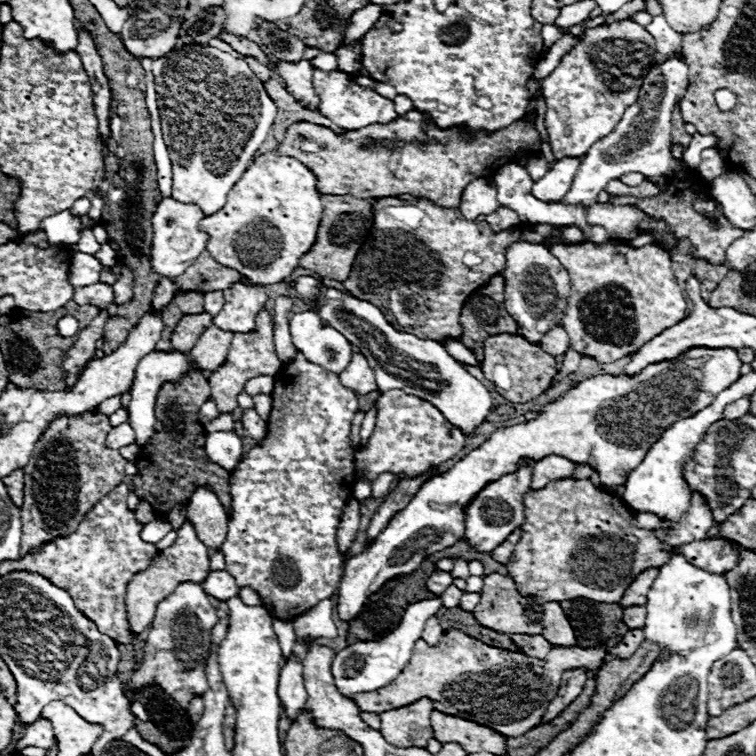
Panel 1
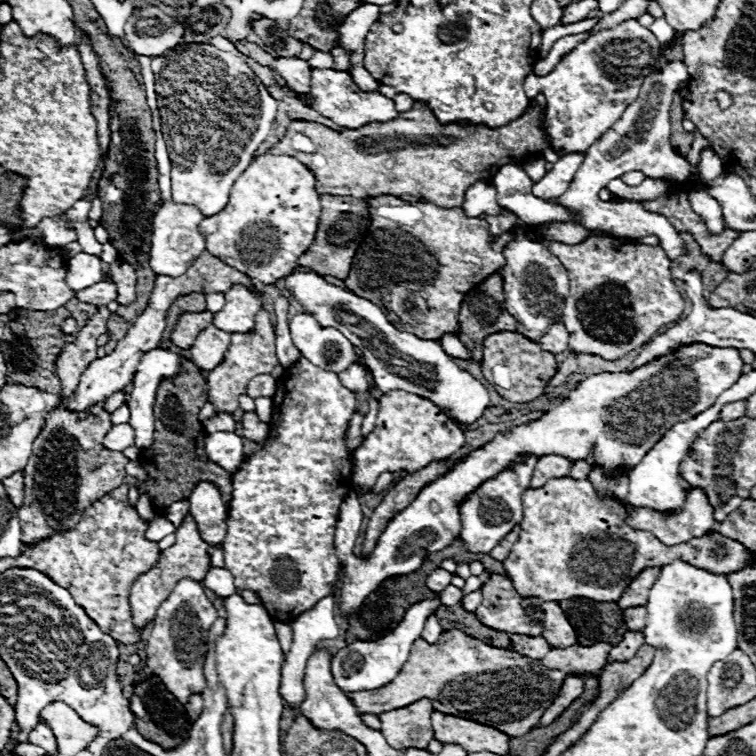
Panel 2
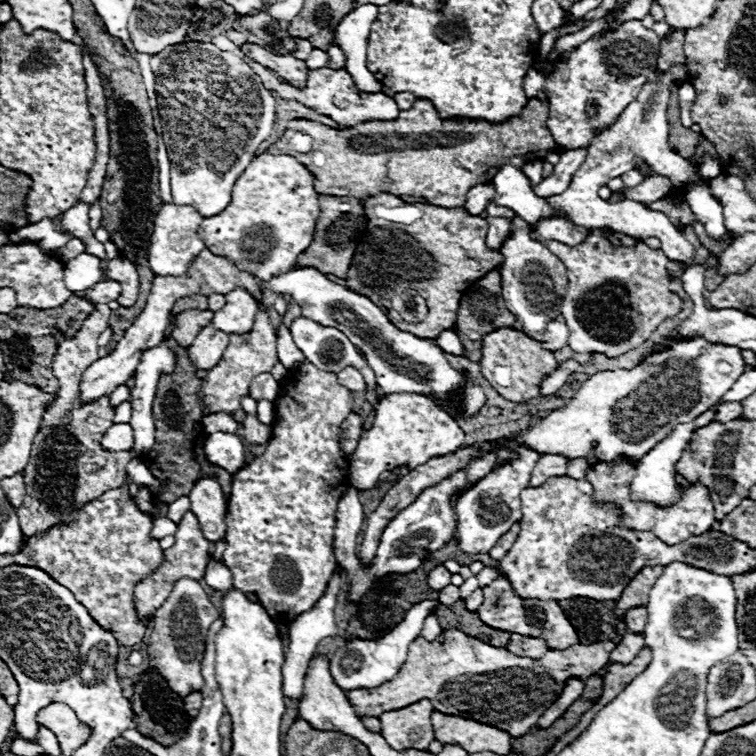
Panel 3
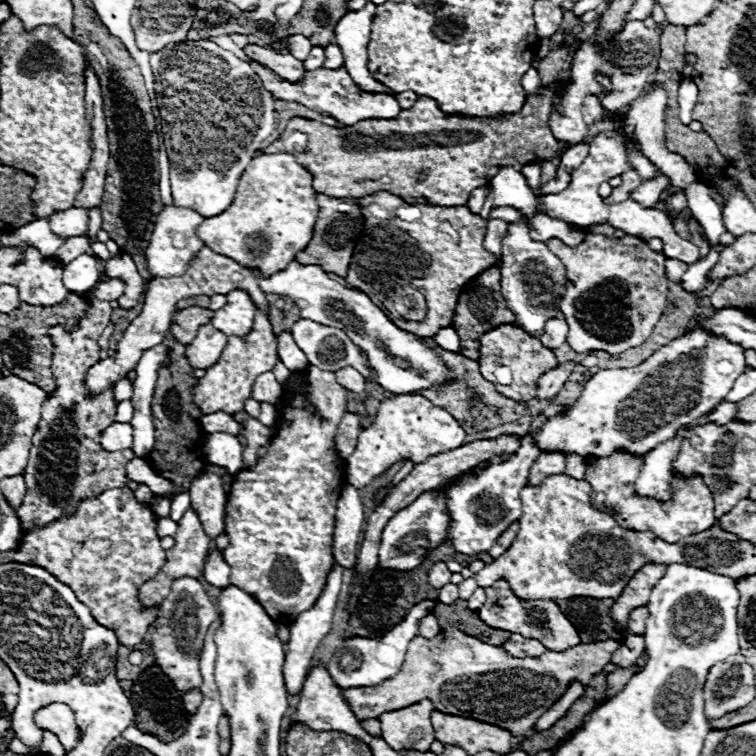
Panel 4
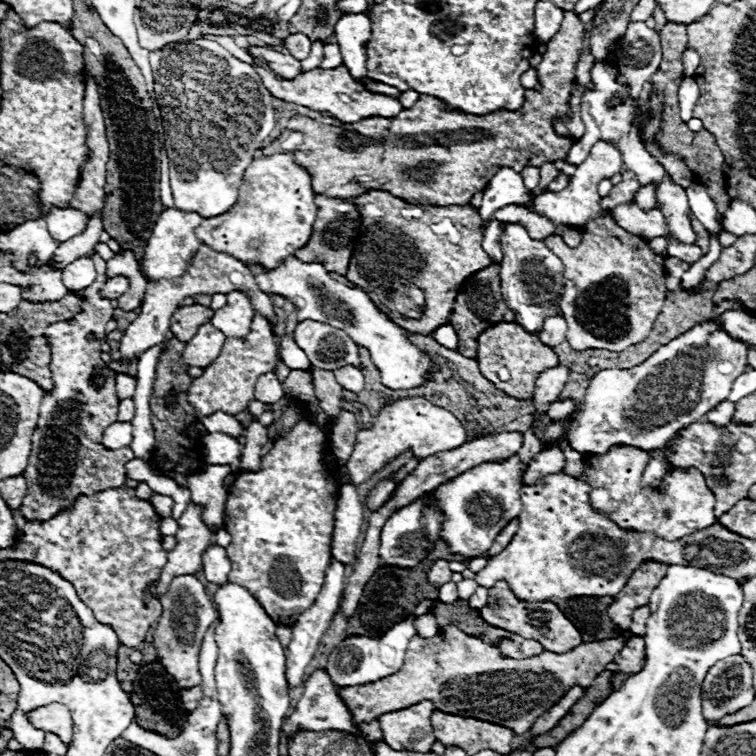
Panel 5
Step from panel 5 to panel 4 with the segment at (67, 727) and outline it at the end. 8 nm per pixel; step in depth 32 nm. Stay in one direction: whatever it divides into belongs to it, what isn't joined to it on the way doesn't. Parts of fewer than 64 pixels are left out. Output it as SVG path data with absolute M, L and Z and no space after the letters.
M48 704L34 712L34 724L42 730L54 732L60 740L66 752L78 742L78 726L74 722L74 714L66 704Z

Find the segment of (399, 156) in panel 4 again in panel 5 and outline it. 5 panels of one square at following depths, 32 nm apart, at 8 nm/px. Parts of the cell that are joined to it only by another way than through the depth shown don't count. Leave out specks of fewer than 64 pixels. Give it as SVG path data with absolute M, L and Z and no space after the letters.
M566 10L558 36L554 36L554 40L548 42L546 54L542 56L542 62L536 66L540 90L526 90L526 100L522 108L518 108L516 112L496 110L486 116L474 116L462 110L448 110L442 100L422 94L418 104L414 104L412 108L404 108L394 118L370 116L356 124L328 126L306 116L292 116L288 120L286 130L270 146L266 146L262 154L264 156L278 154L280 142L290 132L300 132L304 136L304 142L294 152L294 162L310 174L314 192L322 192L324 196L330 198L348 198L348 196L360 196L360 192L366 190L384 190L396 198L402 200L414 198L432 206L468 206L474 192L482 190L488 184L490 176L498 172L498 168L508 166L514 168L516 172L522 172L526 166L540 168L544 162L556 162L568 156L574 142L572 138L564 138L554 132L554 118L562 120L570 118L568 100L570 100L570 90L574 88L574 78L576 78L574 68L578 56L586 48L584 32L586 26L578 20L578 16Z

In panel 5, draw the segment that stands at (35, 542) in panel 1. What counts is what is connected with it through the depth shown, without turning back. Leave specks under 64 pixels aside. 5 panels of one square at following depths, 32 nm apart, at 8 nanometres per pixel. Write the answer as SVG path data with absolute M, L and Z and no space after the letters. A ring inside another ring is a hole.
M94 250L88 254L96 266L96 280L92 286L76 292L82 304L82 312L74 314L72 320L54 322L46 328L46 338L50 342L50 372L54 388L48 390L40 402L40 416L36 432L32 436L32 452L24 478L28 484L28 494L20 506L26 520L48 520L62 508L68 508L76 496L94 494L106 488L118 488L126 482L124 464L134 458L130 446L108 450L102 444L104 430L118 422L118 394L116 394L116 374L110 372L104 386L92 386L90 378L94 368L104 366L100 340L106 338L106 324L112 318L112 306L108 298L100 296L106 276L106 260ZM94 332L98 340L88 342L86 334Z

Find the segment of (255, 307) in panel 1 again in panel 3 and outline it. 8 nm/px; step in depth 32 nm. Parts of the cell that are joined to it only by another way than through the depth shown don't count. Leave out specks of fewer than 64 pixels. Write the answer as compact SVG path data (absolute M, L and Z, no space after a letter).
M234 288L226 294L226 306L214 312L212 324L226 334L246 334L252 330L258 310L258 302L244 288Z

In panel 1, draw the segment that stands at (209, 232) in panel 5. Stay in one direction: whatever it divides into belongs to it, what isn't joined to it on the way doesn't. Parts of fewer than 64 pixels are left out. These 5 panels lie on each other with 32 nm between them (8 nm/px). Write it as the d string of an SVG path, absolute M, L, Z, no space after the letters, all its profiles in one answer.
M262 154L234 184L226 206L214 216L206 216L200 230L208 234L206 250L220 264L236 268L252 284L268 286L282 282L298 268L300 256L316 240L320 216L322 200L316 190L316 176L296 158Z

